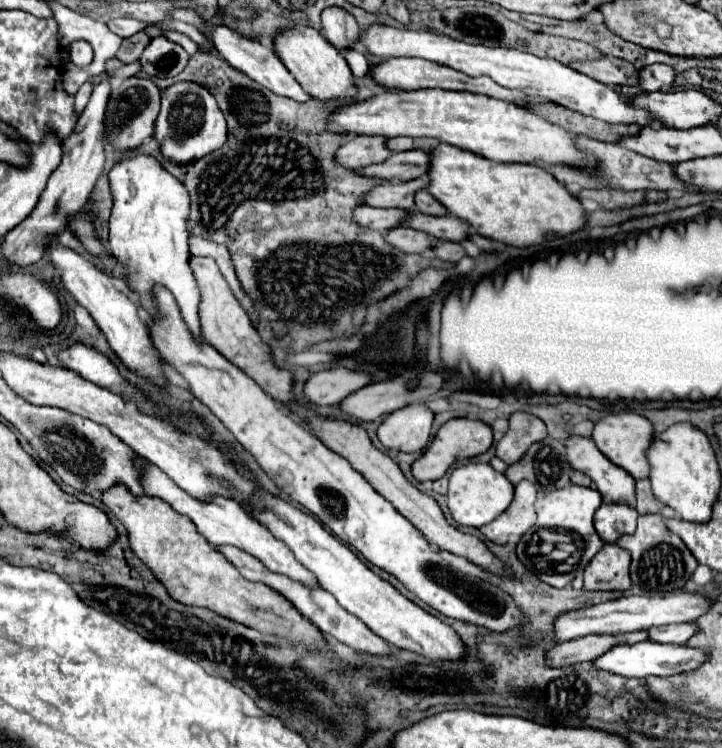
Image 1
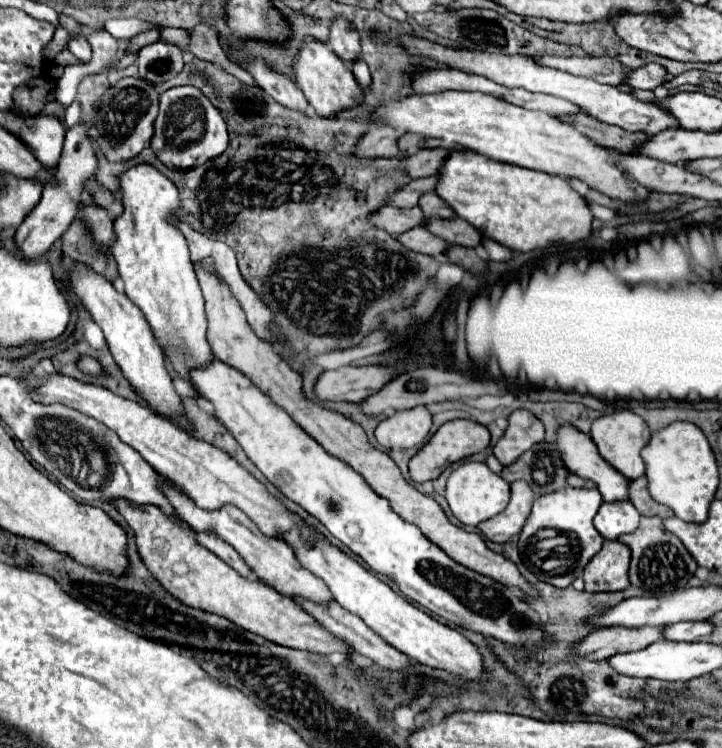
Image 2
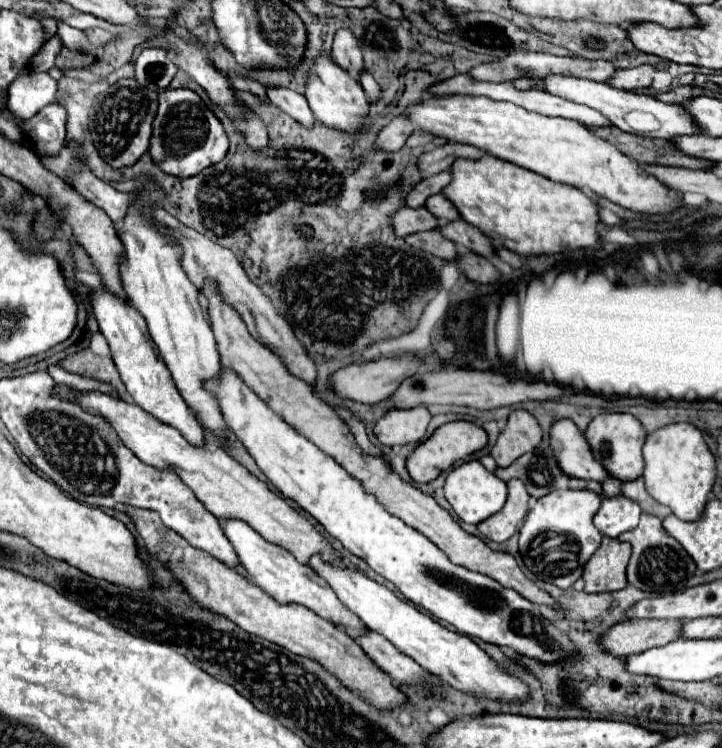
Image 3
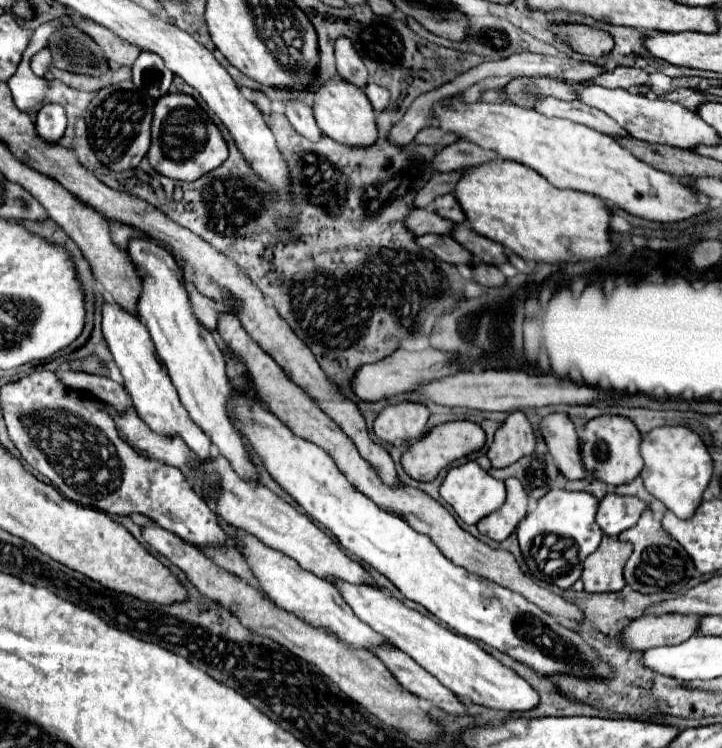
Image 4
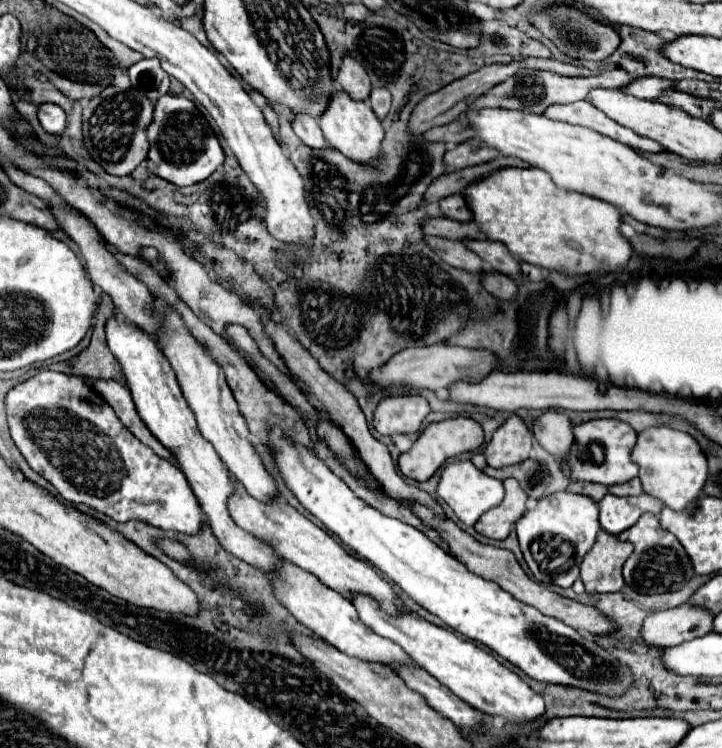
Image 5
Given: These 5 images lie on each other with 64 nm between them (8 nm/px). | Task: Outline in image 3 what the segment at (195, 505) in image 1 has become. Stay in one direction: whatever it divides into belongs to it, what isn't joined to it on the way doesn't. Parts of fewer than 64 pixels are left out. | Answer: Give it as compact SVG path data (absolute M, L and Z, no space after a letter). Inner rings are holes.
M226 520L224 532L228 536L228 540L232 542L238 560L242 562L242 566L248 570L248 574L252 576L254 584L260 586L266 594L270 594L276 602L280 604L300 604L312 612L316 612L320 618L338 624L346 630L346 634L356 640L360 638L364 632L368 632L368 628L362 624L362 620L350 612L336 596L336 592L330 588L330 584L320 578L312 568L302 566L290 552L286 552L284 548L266 542L262 536L258 536L248 524L244 524L242 520Z

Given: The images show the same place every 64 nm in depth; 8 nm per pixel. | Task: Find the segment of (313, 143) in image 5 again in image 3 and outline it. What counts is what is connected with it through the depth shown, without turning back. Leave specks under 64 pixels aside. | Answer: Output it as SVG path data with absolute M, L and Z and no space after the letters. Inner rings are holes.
M272 88L272 90L268 90L268 98L270 98L272 104L276 104L288 116L292 116L300 126L312 128L316 124L316 120L312 116L312 110L308 108L308 102L302 94L292 92L288 88Z

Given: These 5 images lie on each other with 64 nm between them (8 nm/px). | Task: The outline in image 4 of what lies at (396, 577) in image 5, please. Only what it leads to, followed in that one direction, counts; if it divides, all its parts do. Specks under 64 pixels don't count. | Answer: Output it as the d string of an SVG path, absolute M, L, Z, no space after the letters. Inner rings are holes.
M234 392L230 412L234 412L236 426L262 458L270 476L308 516L328 528L348 552L384 574L408 600L422 604L454 632L508 654L516 662L530 666L538 676L570 674L594 680L612 676L612 668L600 660L600 654L590 644L580 640L578 632L562 626L516 592L452 564L428 536L416 532L402 518L384 512L368 496L360 494L322 448L292 434L270 410Z

